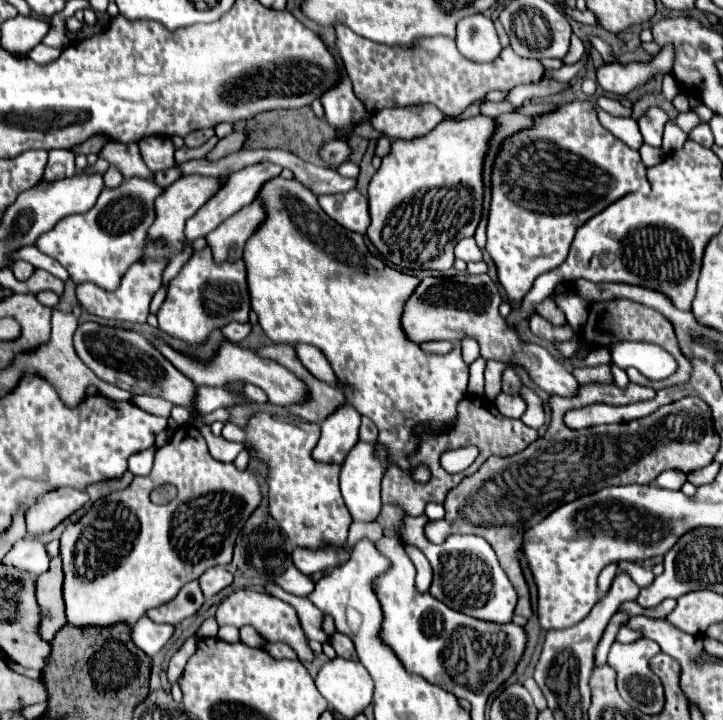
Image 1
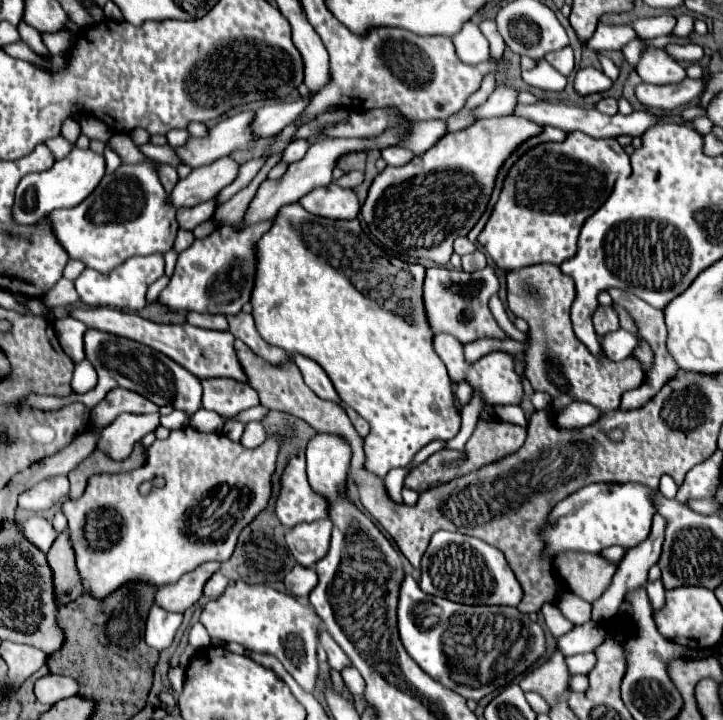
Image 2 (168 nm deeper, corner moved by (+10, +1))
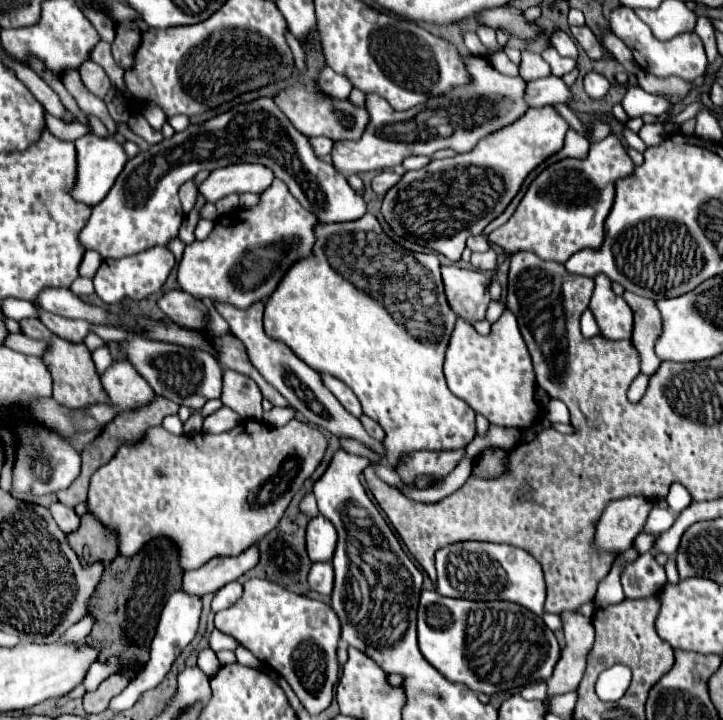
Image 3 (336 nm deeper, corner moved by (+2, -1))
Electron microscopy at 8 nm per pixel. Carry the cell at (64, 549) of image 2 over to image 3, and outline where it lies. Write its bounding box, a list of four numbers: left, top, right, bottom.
[68,513,118,563]

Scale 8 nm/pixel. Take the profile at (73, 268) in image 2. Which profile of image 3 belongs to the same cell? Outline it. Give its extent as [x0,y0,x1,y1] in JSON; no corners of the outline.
[80,249,102,277]

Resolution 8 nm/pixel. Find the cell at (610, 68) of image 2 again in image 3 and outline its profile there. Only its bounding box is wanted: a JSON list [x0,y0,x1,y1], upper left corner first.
[622,87,670,119]

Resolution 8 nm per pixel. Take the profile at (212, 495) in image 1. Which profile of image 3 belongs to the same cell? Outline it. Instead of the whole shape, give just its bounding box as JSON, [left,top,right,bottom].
[88,419,328,569]

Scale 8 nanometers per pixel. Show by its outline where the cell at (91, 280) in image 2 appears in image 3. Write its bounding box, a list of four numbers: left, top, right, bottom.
[94,245,176,303]

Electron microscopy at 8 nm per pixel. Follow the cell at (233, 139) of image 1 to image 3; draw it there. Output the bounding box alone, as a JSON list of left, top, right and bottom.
[320,67,352,99]

